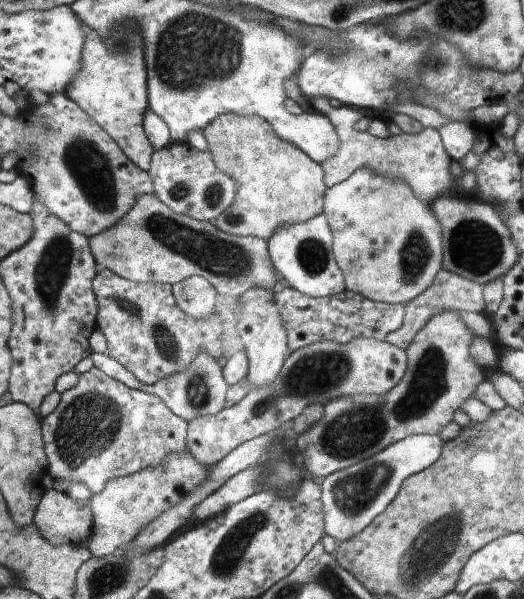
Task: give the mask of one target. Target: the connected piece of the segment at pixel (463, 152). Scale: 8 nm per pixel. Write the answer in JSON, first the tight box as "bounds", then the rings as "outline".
{"bounds":[437,121,477,161],"outline":[[[451,121],[437,131],[444,150],[451,159],[456,161],[461,161],[468,153],[471,153],[477,141],[476,132],[474,133],[470,125],[461,121]]]}

